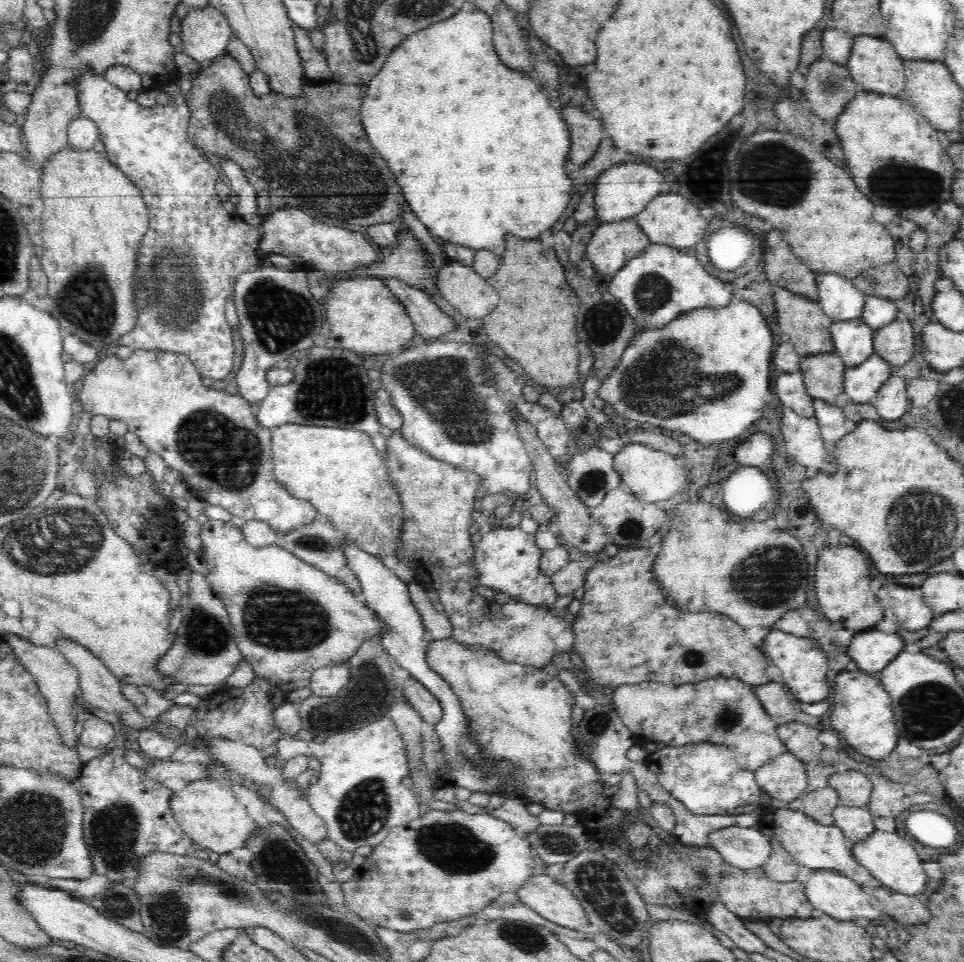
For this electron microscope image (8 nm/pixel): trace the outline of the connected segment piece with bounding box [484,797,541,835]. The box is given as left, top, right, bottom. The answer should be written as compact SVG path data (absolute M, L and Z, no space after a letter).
M520 797L506 798L501 807L497 809L489 809L489 806L484 808L486 808L488 815L509 823L523 835L536 833L541 826L539 819L536 816L532 816L526 809L526 801Z

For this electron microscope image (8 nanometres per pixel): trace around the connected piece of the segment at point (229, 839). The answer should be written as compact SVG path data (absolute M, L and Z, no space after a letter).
M195 780L179 791L172 791L170 808L180 829L196 844L219 854L244 847L246 840L260 827L249 816L246 806L238 801L232 789L216 780Z

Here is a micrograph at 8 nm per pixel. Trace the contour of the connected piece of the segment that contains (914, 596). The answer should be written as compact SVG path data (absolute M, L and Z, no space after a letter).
M919 584L916 586L882 586L875 594L883 608L892 610L900 629L922 630L934 621L934 612L925 599Z

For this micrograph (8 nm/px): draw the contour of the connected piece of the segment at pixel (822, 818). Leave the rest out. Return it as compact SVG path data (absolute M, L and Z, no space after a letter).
M832 787L818 788L810 794L802 794L803 814L820 822L822 825L833 825L834 809L840 804L839 794Z

